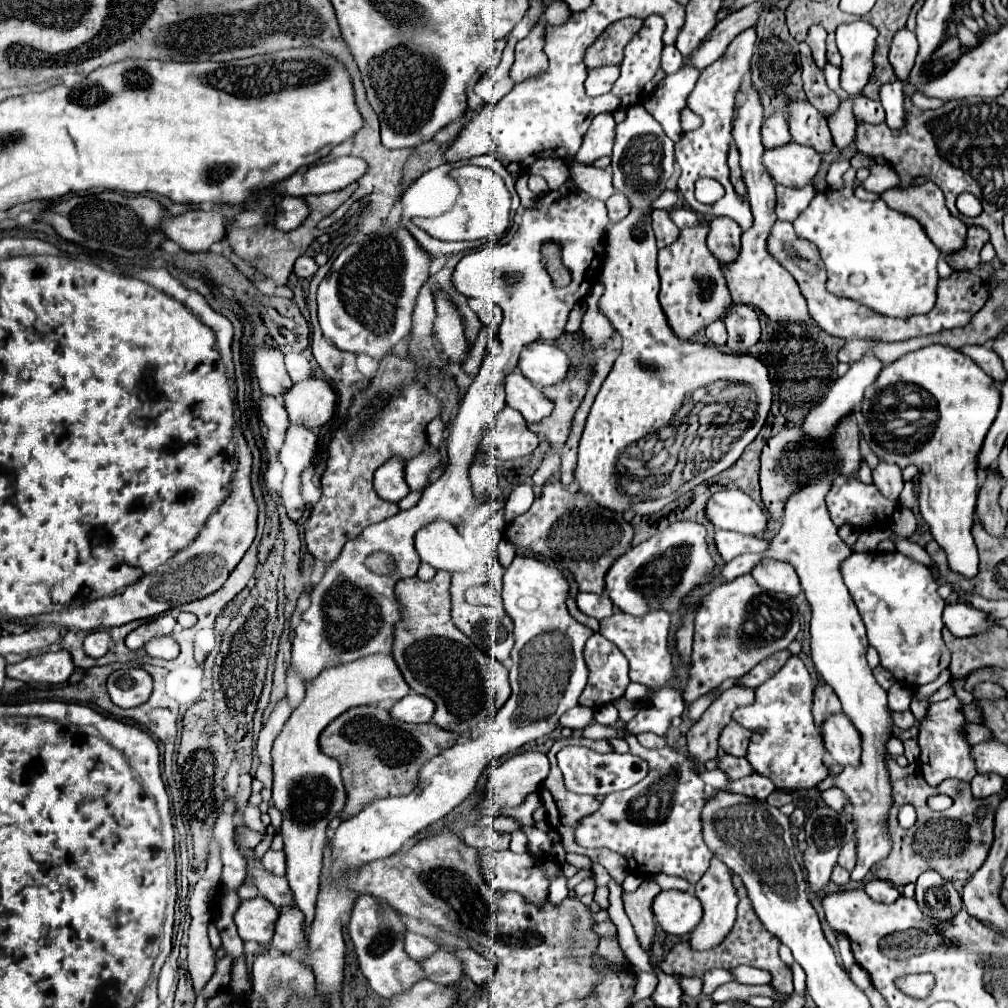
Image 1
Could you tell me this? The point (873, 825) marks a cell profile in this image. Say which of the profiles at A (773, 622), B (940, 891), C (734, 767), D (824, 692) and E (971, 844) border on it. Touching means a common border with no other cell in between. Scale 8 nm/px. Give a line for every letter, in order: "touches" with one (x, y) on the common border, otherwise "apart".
A: touches (737, 577)
B: apart
C: apart
D: touches (833, 691)
E: touches (888, 813)

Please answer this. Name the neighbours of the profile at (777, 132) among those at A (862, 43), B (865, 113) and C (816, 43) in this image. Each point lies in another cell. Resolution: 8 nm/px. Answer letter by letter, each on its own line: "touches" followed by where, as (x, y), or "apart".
A: apart
B: apart
C: apart

